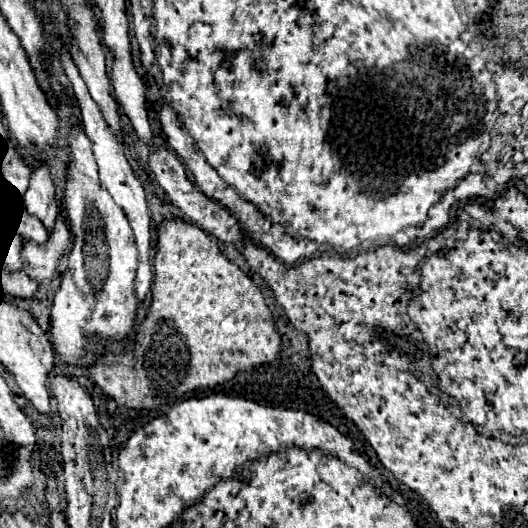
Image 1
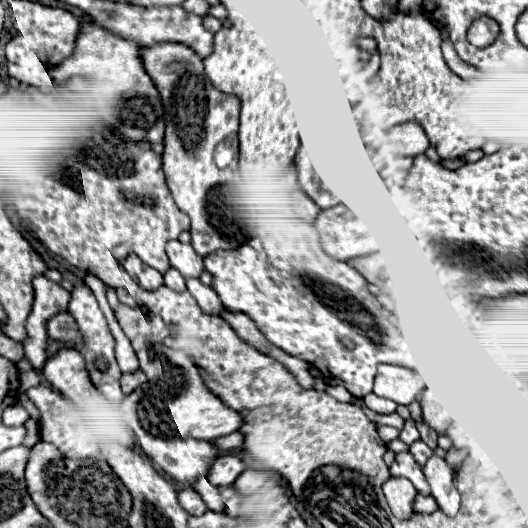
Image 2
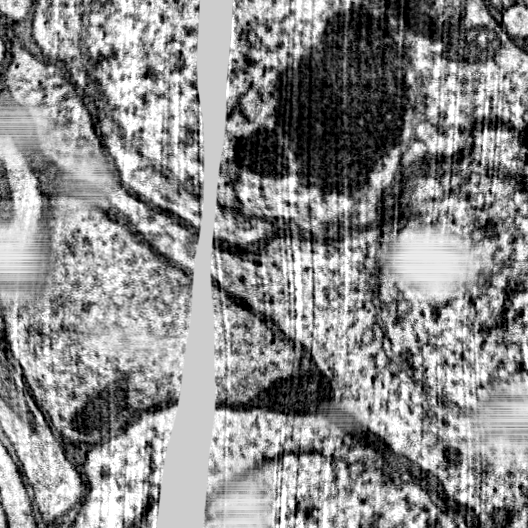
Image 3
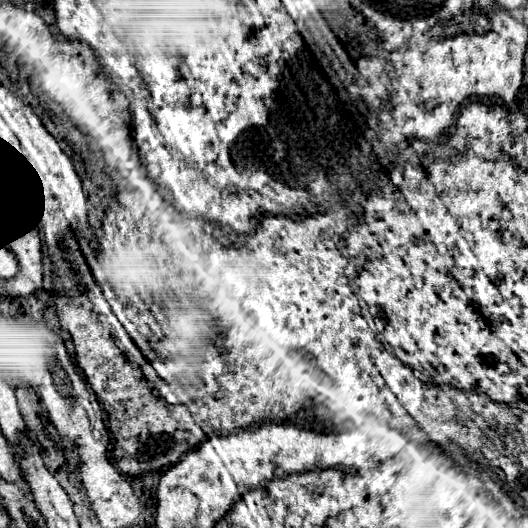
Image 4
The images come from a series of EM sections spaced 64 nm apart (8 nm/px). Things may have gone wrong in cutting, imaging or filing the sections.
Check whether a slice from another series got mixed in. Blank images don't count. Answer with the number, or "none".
2

